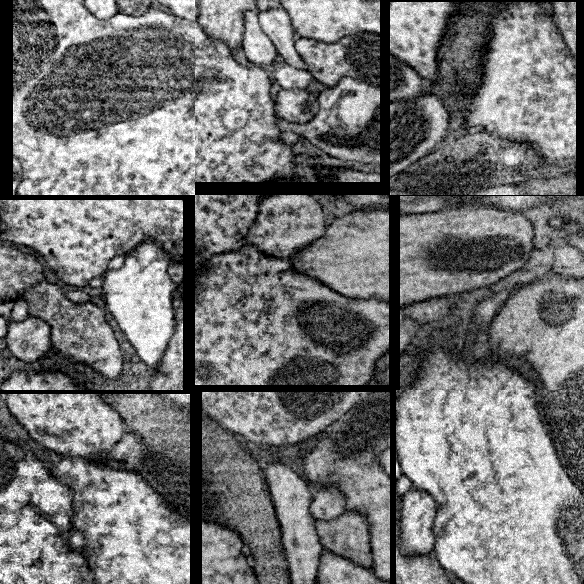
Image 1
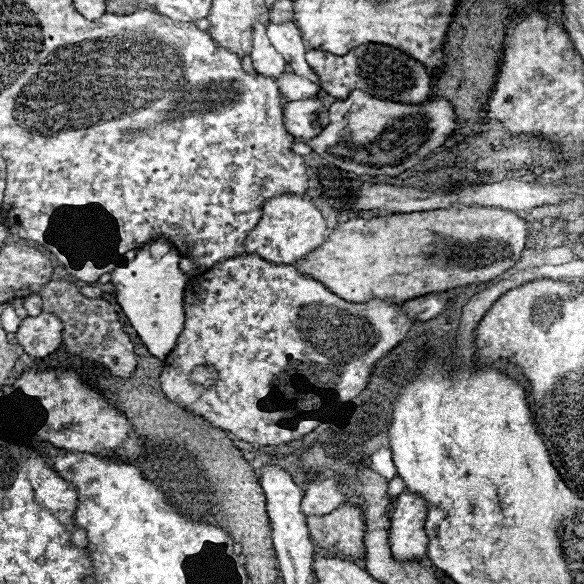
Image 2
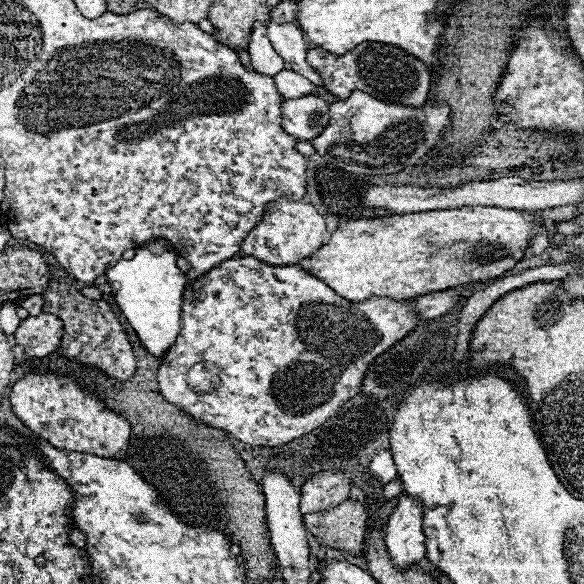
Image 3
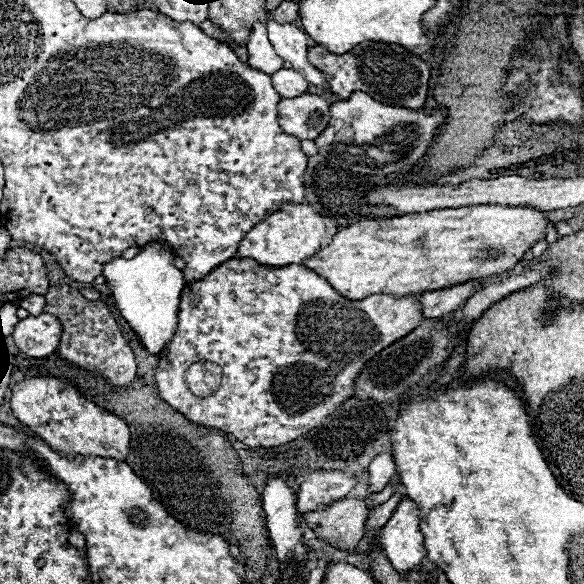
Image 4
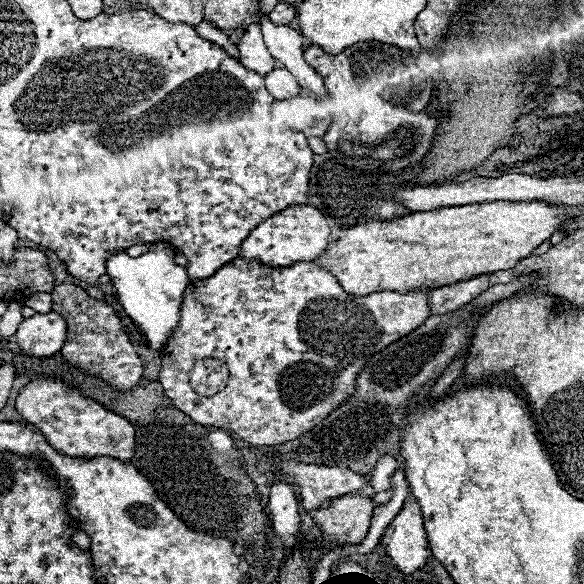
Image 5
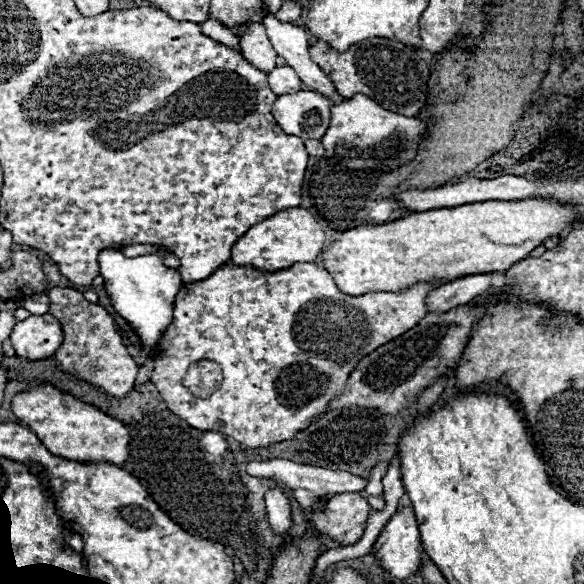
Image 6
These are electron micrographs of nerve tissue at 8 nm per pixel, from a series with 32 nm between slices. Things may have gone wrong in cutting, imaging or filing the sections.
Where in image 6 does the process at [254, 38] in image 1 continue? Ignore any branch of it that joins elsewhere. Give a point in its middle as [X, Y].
[255, 44]

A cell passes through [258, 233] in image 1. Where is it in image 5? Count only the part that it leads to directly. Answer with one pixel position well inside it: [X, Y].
[301, 234]

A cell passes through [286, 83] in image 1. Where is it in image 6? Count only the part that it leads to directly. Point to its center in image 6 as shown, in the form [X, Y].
[284, 80]

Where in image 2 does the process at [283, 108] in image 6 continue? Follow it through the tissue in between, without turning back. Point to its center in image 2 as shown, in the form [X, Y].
[303, 118]

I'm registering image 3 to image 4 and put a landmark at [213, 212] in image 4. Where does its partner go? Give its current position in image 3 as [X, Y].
[213, 212]

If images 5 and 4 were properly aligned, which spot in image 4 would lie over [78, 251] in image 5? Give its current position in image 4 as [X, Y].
[73, 253]

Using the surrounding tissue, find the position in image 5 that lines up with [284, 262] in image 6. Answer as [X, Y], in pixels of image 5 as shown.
[289, 260]

